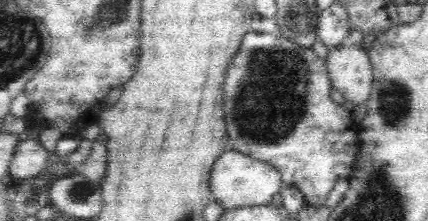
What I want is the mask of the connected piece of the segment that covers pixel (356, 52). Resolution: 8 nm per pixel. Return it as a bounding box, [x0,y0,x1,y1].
[325,45,373,105]

